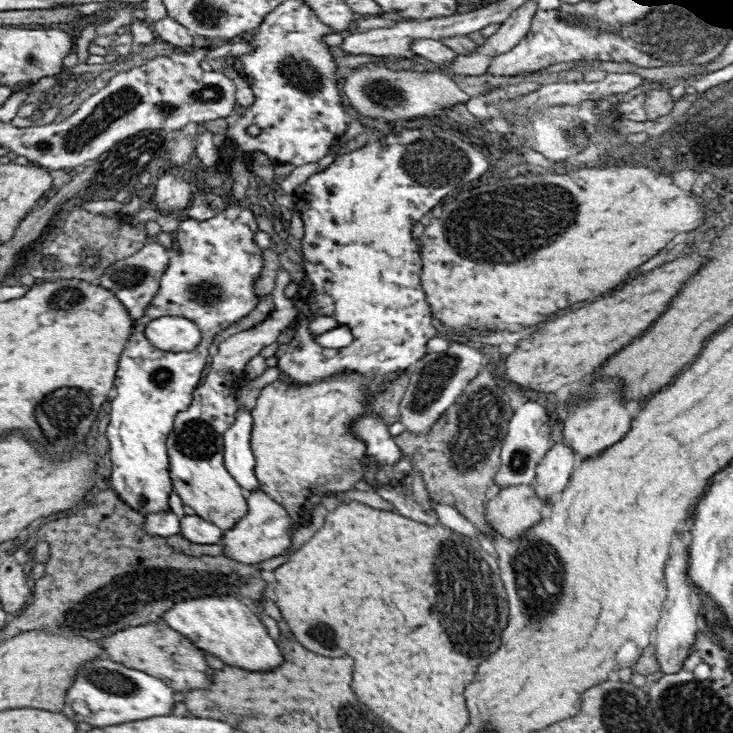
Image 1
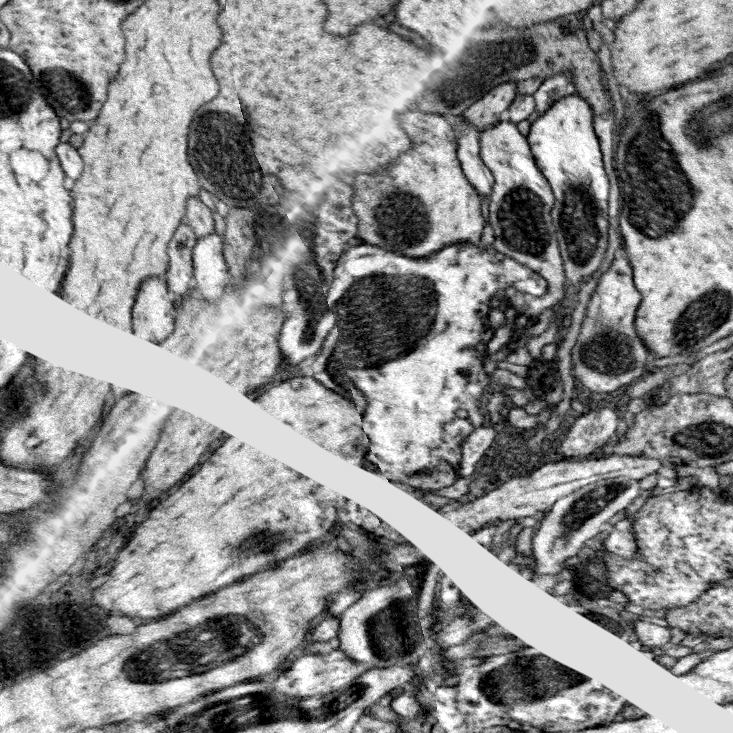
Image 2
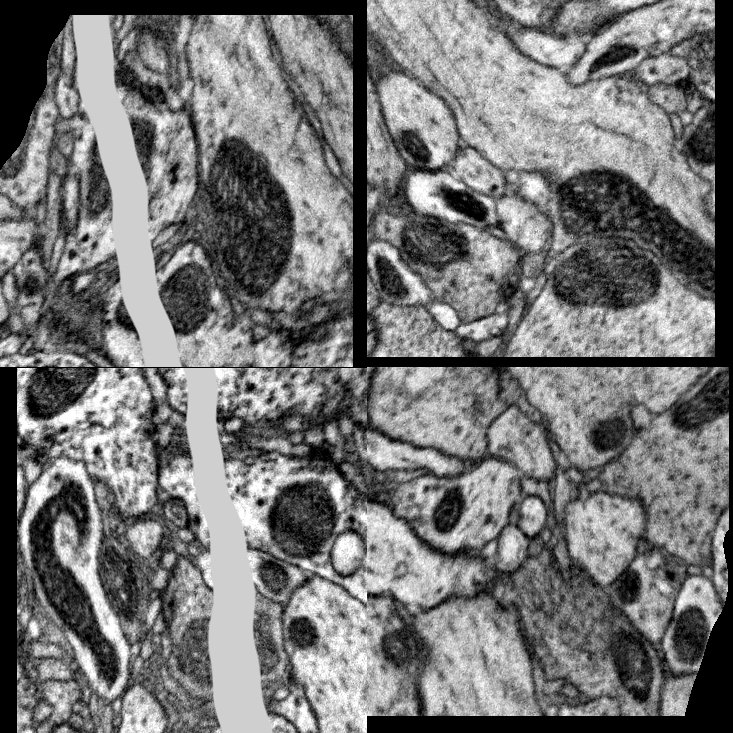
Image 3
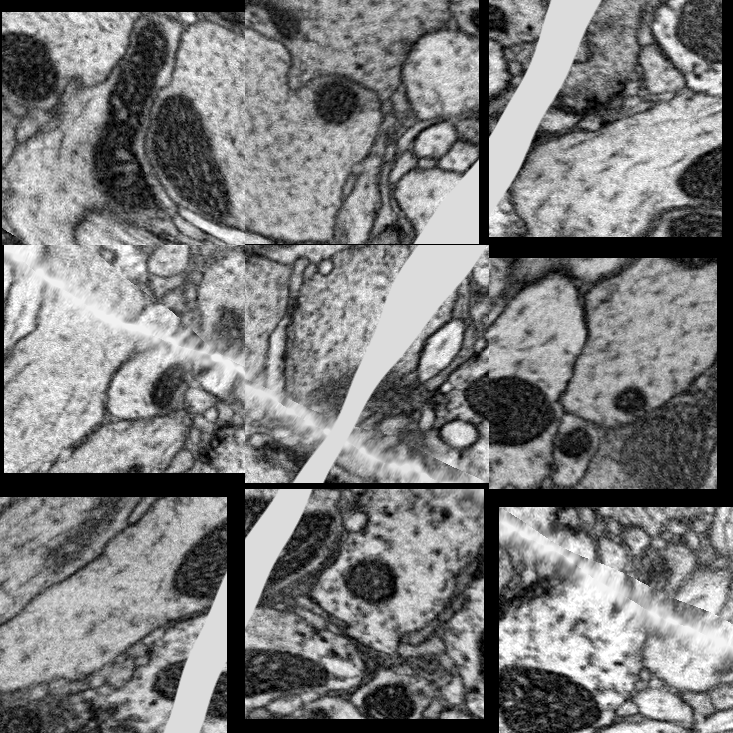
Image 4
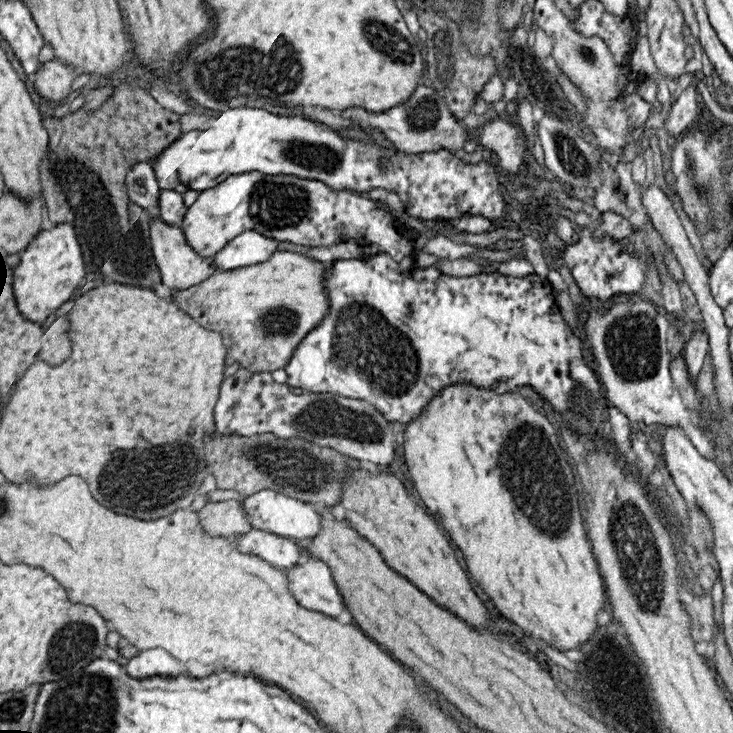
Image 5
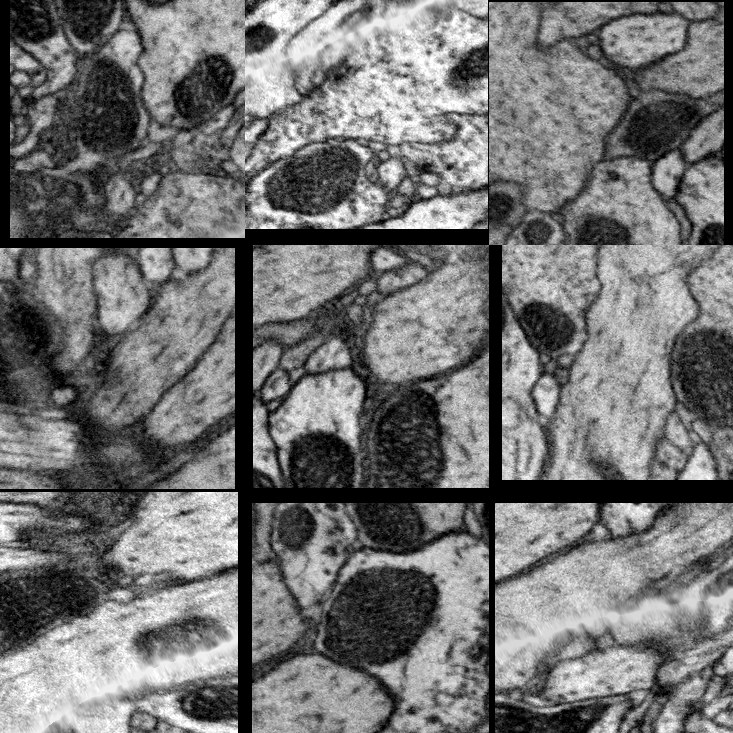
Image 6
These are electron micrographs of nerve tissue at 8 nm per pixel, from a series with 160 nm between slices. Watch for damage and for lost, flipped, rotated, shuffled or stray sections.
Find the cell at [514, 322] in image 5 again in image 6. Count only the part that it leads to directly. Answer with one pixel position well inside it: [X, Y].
[419, 622]

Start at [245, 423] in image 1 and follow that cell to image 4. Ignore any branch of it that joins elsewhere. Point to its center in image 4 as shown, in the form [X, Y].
[441, 348]

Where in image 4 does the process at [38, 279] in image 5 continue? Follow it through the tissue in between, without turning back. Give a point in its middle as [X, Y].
[451, 76]

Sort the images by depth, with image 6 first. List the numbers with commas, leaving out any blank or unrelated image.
6, 2, 5, 1, 3, 4

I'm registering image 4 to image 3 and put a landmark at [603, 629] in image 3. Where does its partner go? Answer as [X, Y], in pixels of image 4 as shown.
[527, 33]

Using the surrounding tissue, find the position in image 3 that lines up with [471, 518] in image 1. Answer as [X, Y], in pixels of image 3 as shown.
[540, 266]

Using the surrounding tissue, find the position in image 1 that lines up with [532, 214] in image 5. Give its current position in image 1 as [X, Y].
[240, 190]

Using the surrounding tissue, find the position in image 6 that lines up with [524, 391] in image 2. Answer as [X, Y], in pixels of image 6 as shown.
[31, 184]

